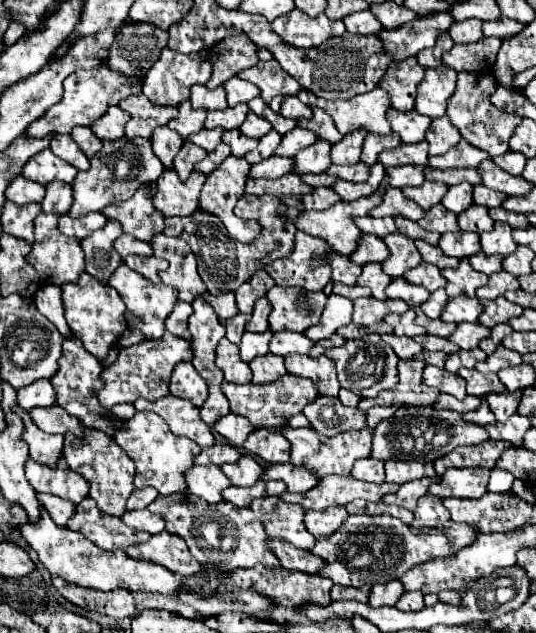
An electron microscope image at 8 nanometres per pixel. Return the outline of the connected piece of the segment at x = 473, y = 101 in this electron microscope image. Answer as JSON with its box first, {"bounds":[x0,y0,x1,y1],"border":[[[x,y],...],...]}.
{"bounds":[448,72,520,158],"border":[[[460,72],[456,92],[448,102],[448,118],[450,122],[454,122],[460,136],[466,142],[474,144],[476,148],[482,148],[484,152],[488,152],[492,158],[508,152],[508,140],[520,122],[520,116],[502,112],[492,106],[490,94],[496,90],[496,86],[498,86],[496,78],[488,72]]]}

